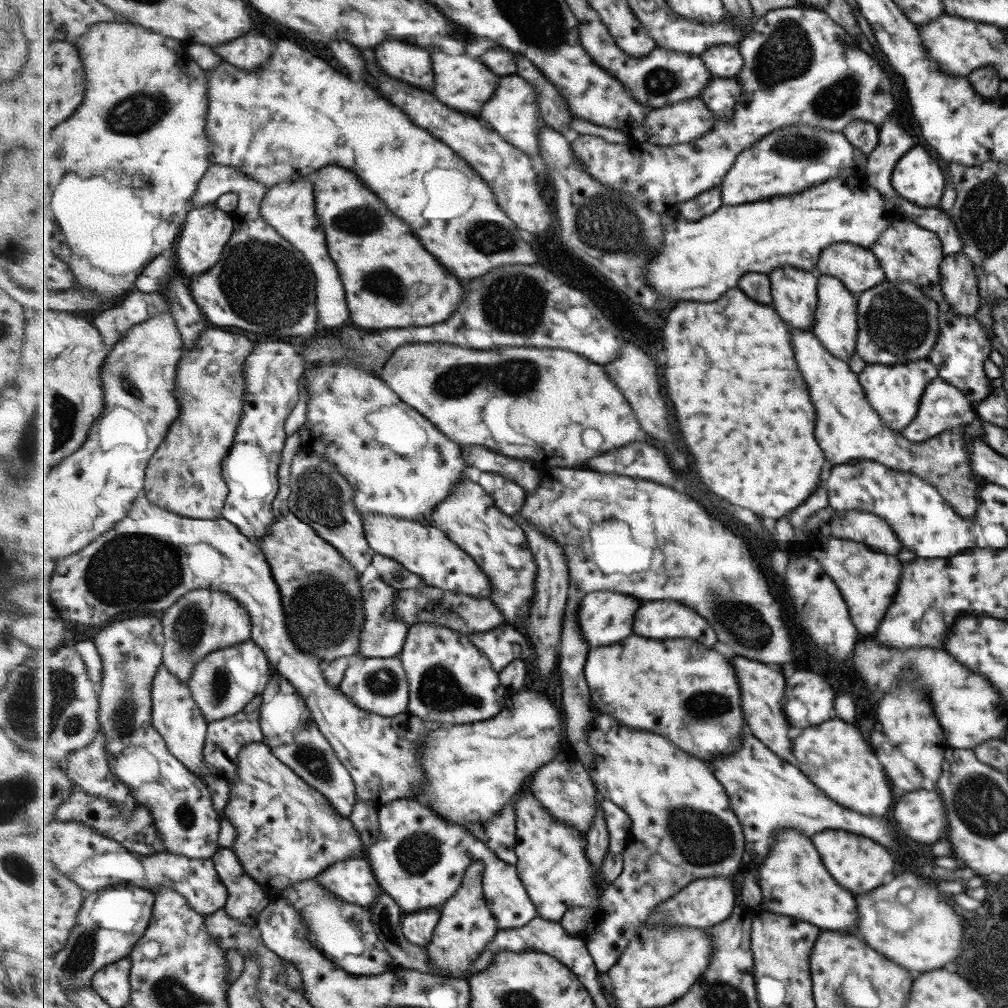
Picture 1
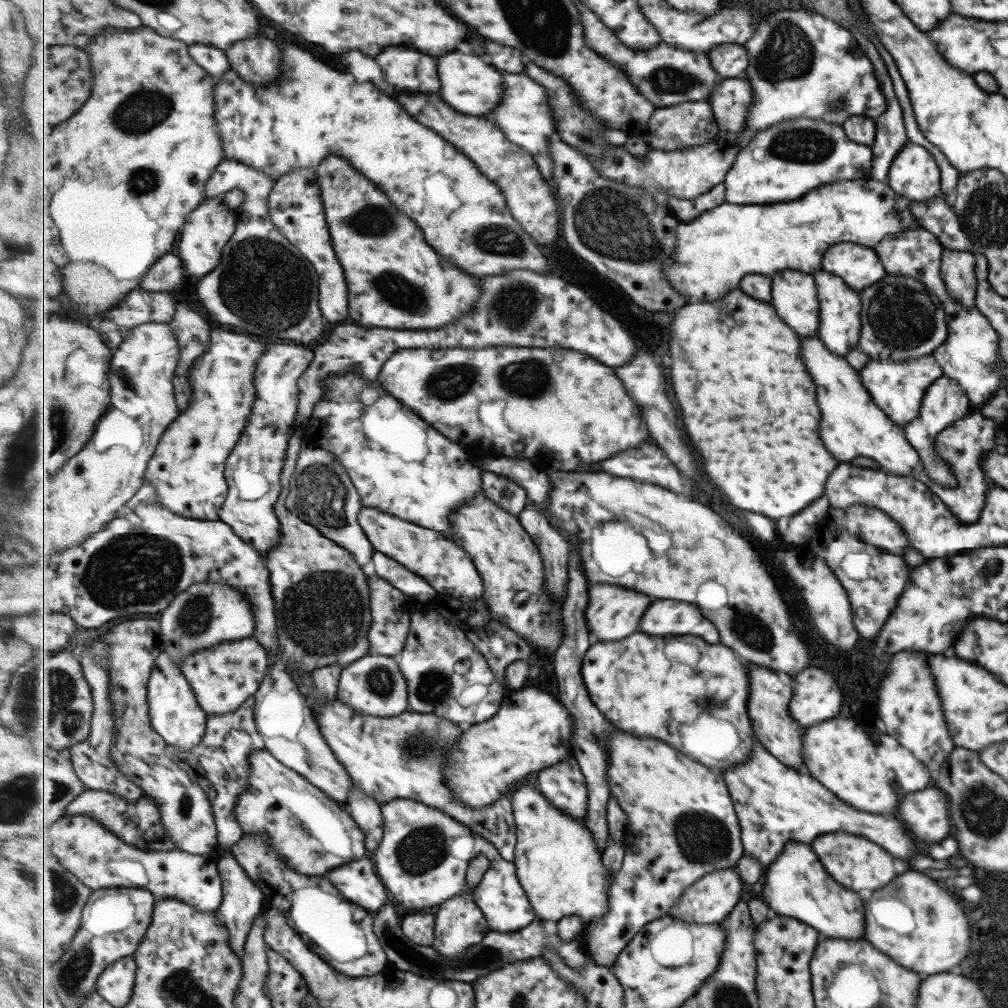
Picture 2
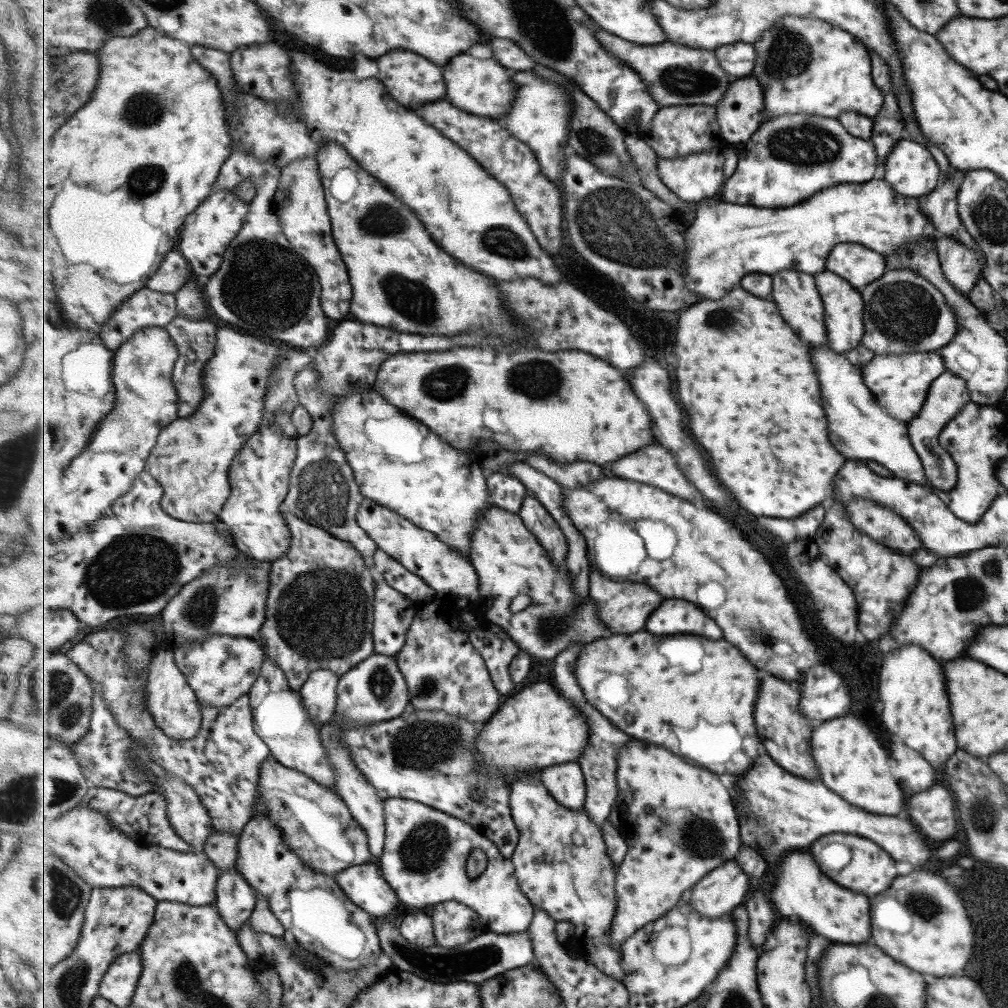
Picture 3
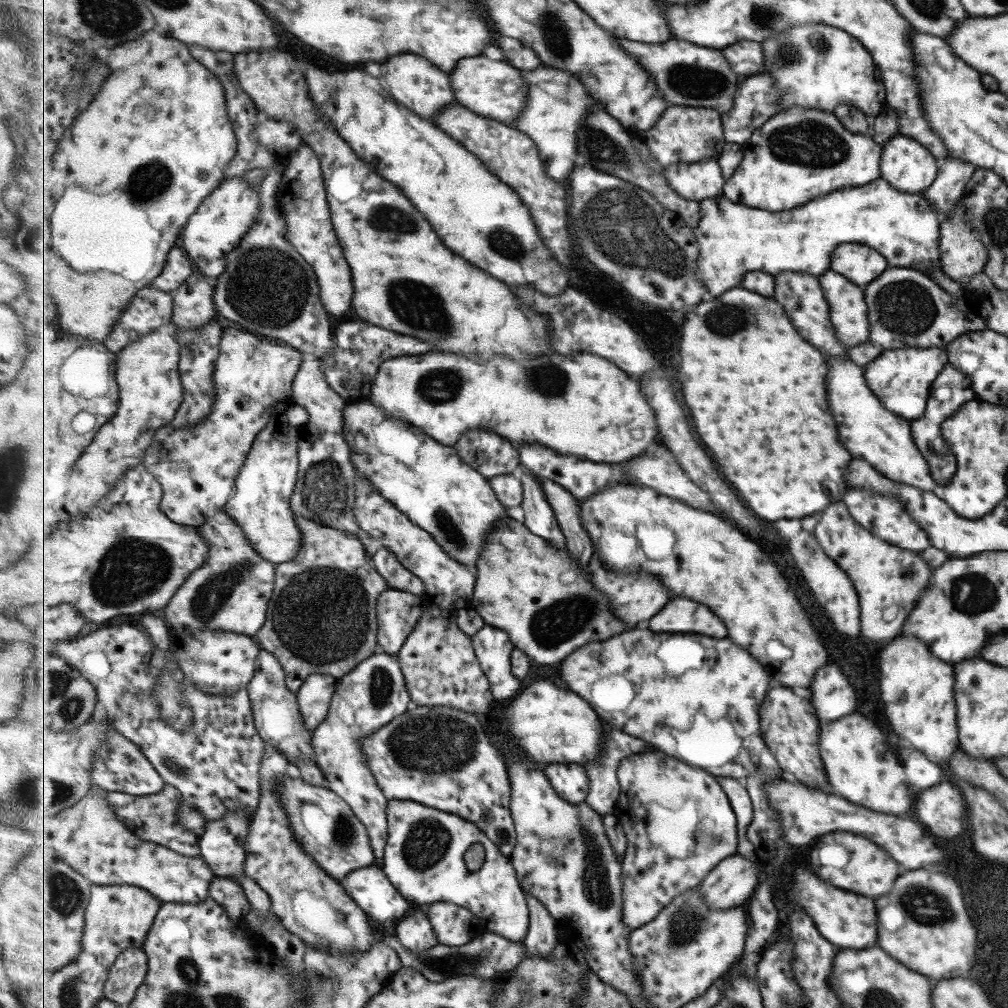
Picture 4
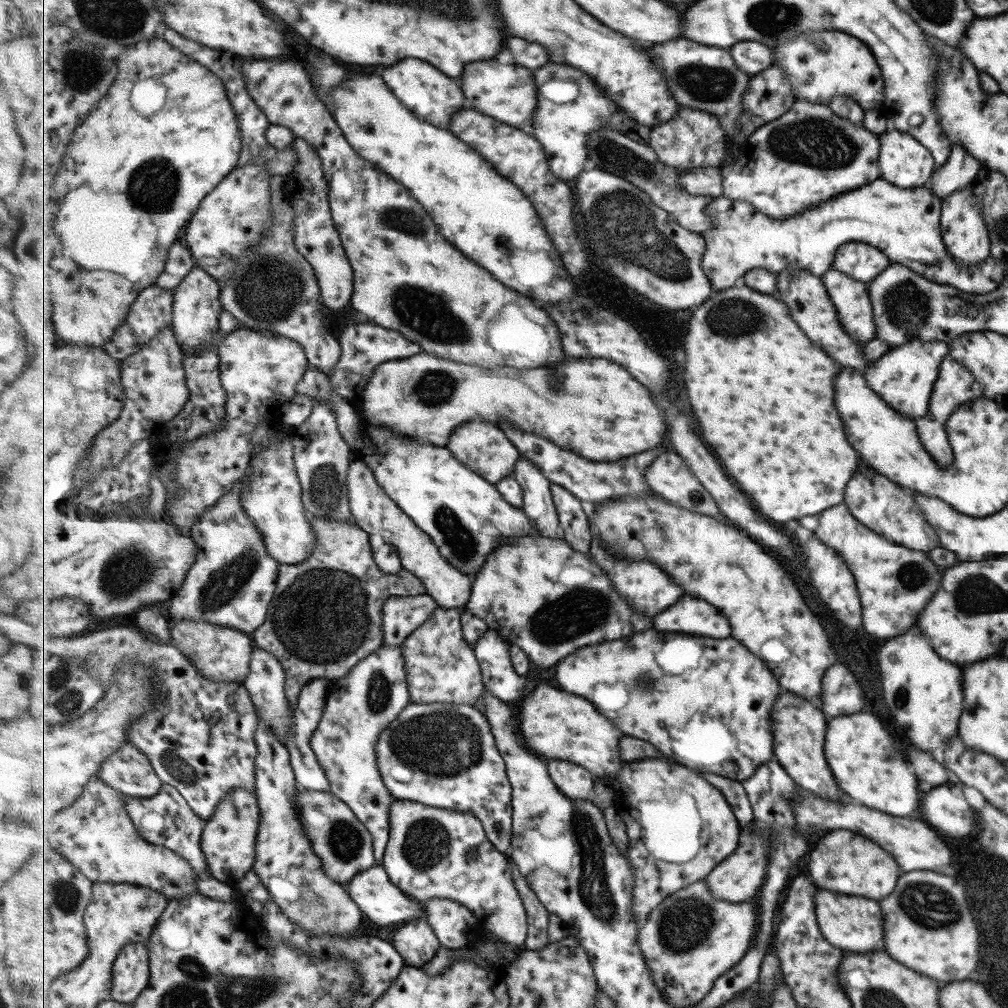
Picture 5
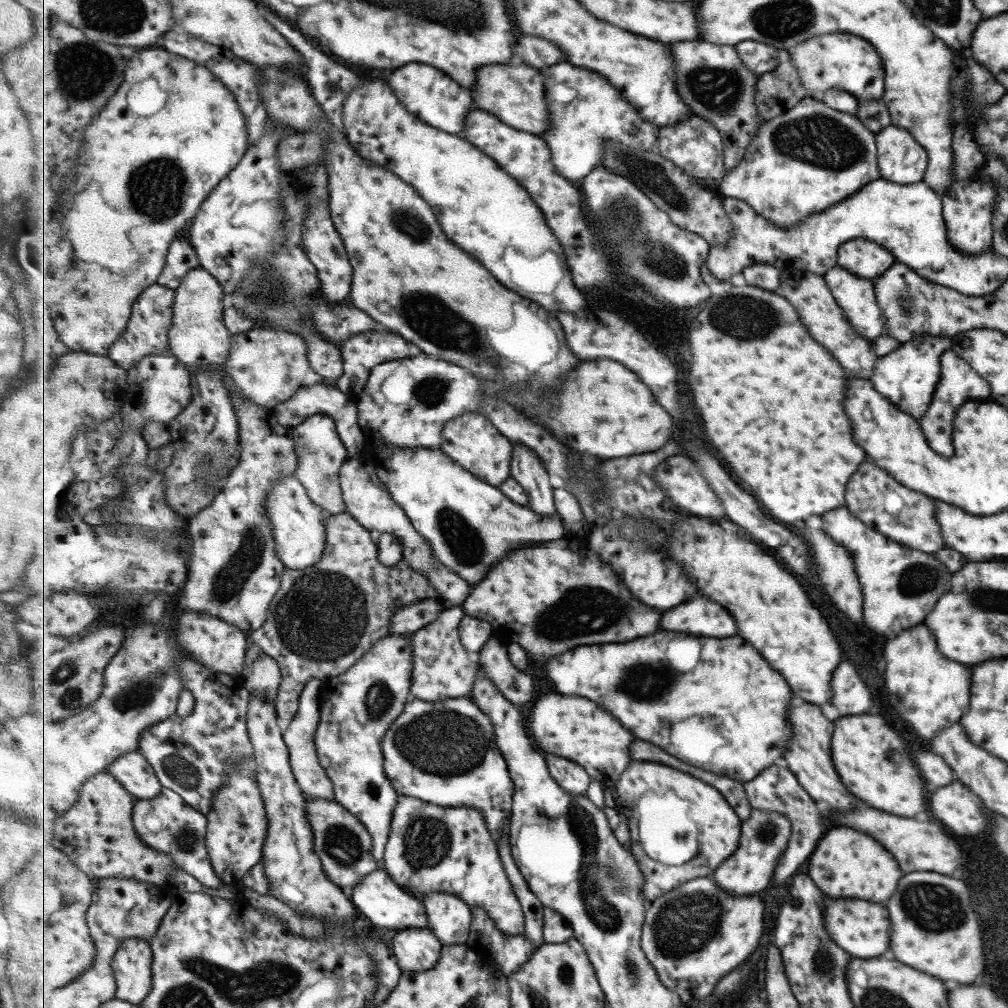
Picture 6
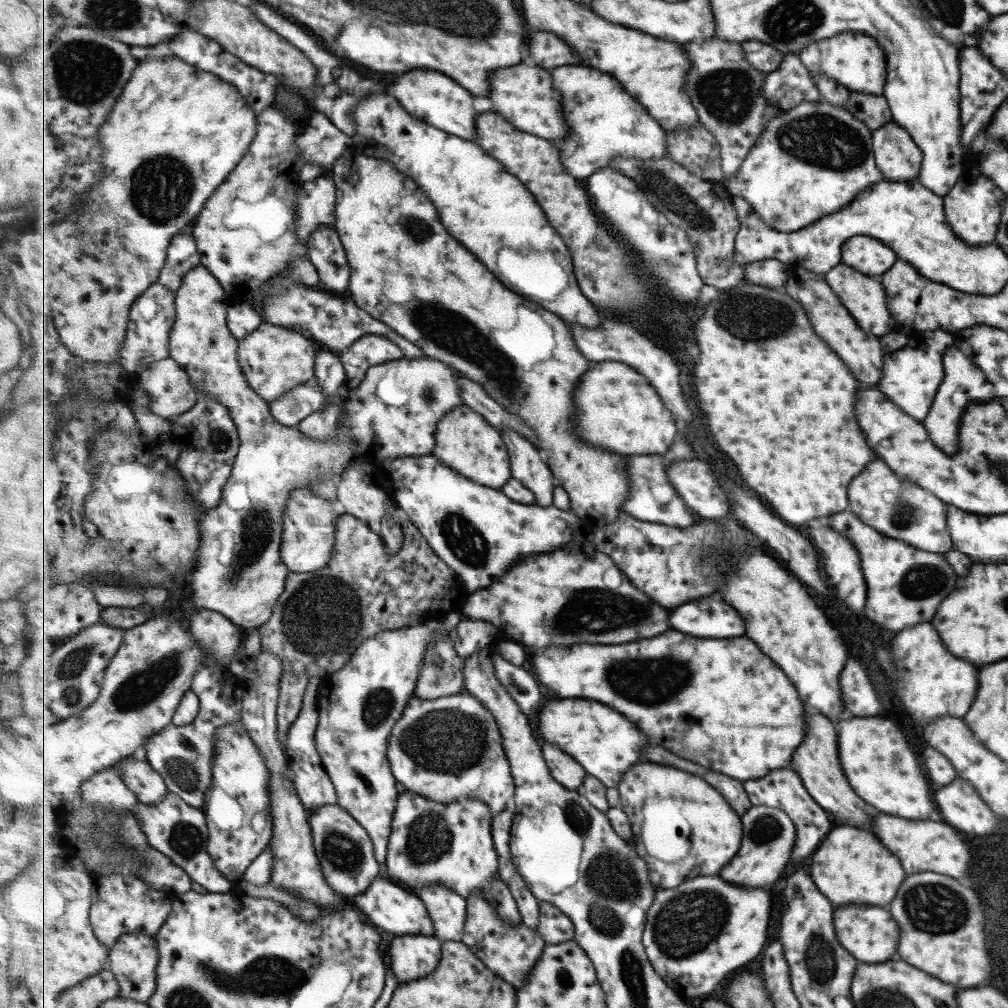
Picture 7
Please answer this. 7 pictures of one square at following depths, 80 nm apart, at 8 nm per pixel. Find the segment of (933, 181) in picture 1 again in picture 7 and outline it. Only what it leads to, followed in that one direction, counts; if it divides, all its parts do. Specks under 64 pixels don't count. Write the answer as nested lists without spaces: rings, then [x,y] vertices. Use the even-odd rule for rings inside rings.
[[[886,122],[872,131],[871,144],[875,166],[884,180],[903,182],[918,176],[921,150],[905,129]]]

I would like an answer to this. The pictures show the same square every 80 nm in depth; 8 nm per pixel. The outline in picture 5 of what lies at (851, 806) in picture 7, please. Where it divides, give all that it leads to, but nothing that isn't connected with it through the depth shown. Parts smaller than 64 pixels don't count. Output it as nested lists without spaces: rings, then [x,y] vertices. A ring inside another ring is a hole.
[[[783,692],[779,694],[779,700],[772,710],[772,716],[775,723],[775,760],[783,765],[800,789],[808,790],[819,798],[841,800],[841,792],[837,790],[833,782],[832,772],[824,757],[823,734],[825,730],[828,730],[825,728],[828,723],[825,722],[824,713],[817,703],[811,704],[809,699],[801,695]]]

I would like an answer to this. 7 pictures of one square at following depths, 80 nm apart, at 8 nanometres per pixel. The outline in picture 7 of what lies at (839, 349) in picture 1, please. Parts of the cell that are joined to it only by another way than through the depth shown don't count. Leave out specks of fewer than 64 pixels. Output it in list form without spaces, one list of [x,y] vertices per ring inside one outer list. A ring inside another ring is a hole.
[[[840,263],[835,268],[828,270],[827,273],[823,274],[823,277],[827,280],[833,294],[837,295],[840,303],[848,310],[848,313],[861,330],[880,337],[898,329],[896,322],[887,310],[885,293],[878,277],[865,276],[844,263]]]

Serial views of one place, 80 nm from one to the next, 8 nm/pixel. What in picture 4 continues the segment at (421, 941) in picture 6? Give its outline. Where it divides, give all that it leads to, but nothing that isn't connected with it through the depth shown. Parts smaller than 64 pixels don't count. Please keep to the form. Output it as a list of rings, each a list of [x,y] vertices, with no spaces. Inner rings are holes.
[[[417,910],[398,923],[396,936],[405,948],[415,952],[427,953],[440,945],[431,919]]]

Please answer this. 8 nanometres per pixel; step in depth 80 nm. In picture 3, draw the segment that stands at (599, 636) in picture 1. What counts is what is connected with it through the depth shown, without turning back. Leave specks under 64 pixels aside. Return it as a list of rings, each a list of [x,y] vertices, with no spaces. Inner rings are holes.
[[[599,570],[591,571],[590,596],[594,598],[598,606],[598,617],[614,635],[631,634],[645,628],[649,616],[653,610],[657,610],[663,604],[661,594],[651,590],[647,584],[631,583],[630,581],[615,582],[601,574]]]

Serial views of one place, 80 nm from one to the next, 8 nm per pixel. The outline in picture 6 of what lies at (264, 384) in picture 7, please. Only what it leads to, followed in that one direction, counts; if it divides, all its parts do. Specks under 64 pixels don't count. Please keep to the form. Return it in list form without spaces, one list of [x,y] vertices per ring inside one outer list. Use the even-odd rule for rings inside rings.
[[[258,326],[232,336],[231,360],[228,362],[228,374],[232,375],[232,386],[236,386],[236,392],[248,396],[250,400],[259,406],[274,410],[276,406],[287,404],[288,400],[309,380],[314,372],[308,357],[308,343],[305,339],[293,332],[285,331],[277,327]]]

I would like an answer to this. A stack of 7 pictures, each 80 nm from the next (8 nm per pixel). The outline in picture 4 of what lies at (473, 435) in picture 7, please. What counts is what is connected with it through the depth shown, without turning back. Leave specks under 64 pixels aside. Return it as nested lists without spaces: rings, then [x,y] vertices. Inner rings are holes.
[[[470,430],[455,446],[461,460],[491,480],[518,474],[523,467],[520,450],[495,430]]]

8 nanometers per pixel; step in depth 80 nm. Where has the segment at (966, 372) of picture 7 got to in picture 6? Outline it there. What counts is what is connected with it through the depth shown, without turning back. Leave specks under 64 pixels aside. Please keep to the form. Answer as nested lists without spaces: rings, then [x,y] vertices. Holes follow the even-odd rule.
[[[950,348],[940,356],[940,377],[935,385],[931,402],[928,404],[926,413],[919,418],[918,425],[924,434],[927,447],[937,452],[937,455],[949,459],[953,454],[951,444],[951,423],[952,418],[959,406],[964,402],[989,399],[989,385]]]

